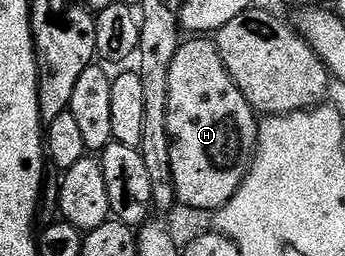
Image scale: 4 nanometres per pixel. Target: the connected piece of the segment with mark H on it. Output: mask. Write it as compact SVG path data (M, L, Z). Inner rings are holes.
M191 37L180 42L177 57L169 69L169 105L167 106L167 128L171 138L171 164L175 197L180 204L195 211L214 213L222 209L237 193L255 159L255 146L259 140L260 120L249 101L237 89L233 77L225 69L214 42L207 37Z

